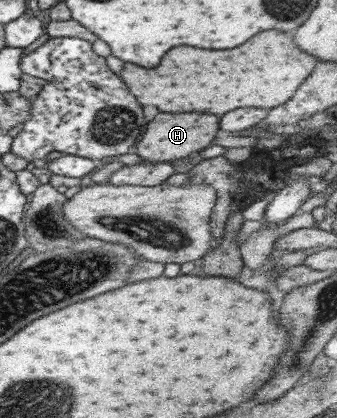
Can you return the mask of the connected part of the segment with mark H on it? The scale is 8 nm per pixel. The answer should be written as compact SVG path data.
M159 112L147 126L145 134L141 134L139 142L132 152L141 158L143 163L165 163L178 158L185 158L189 154L198 153L207 148L209 142L217 134L217 116L211 114L163 114Z

